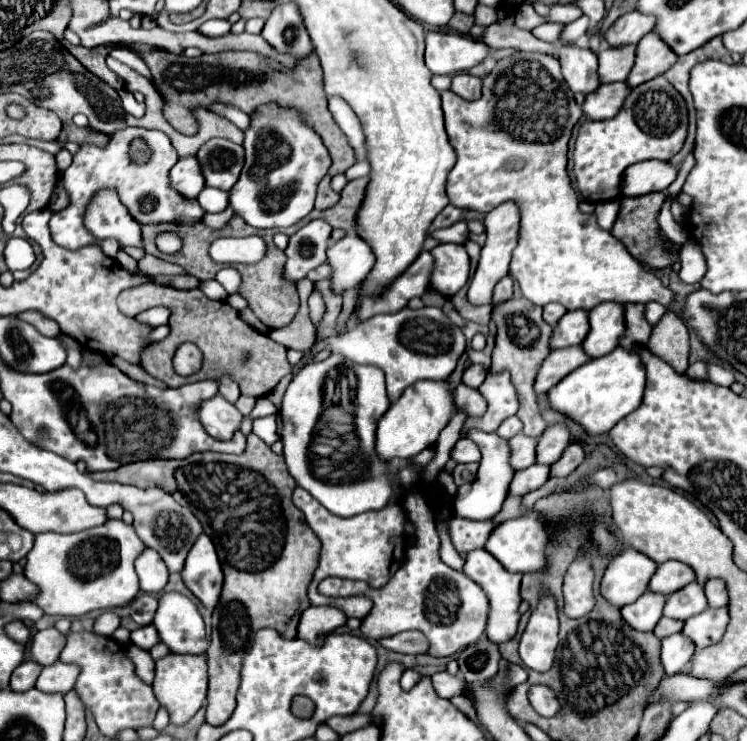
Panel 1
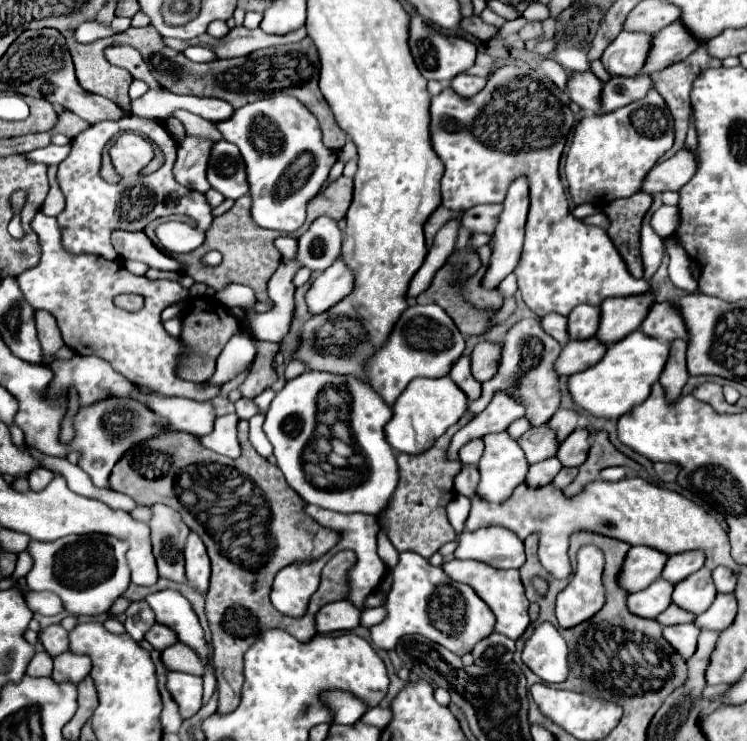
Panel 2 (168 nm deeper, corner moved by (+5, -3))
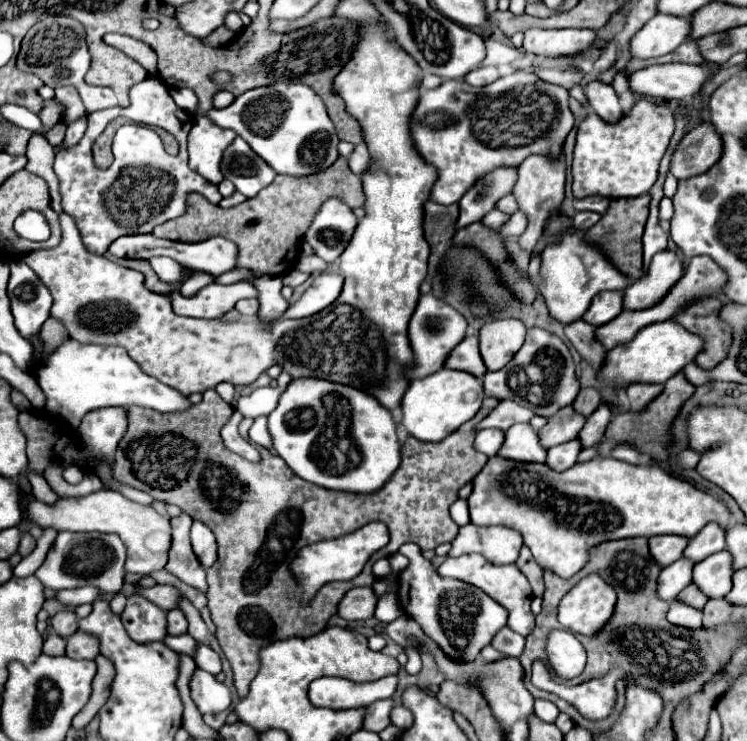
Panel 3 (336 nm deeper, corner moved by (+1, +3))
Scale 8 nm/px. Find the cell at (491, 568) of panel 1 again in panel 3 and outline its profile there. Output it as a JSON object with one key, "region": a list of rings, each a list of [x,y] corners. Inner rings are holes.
{"region":[[[462,555],[462,557],[446,557],[446,561],[438,567],[438,573],[442,577],[452,577],[452,579],[460,579],[464,583],[470,583],[478,589],[482,589],[486,595],[490,595],[494,601],[498,601],[502,607],[508,609],[510,617],[508,617],[508,627],[520,635],[530,635],[534,629],[534,615],[530,611],[530,603],[532,603],[532,589],[528,579],[520,573],[520,569],[516,565],[492,565],[486,559],[482,559],[482,555]]]}

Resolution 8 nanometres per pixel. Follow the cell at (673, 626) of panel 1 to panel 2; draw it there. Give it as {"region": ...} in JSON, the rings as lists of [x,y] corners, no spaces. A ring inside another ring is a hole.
{"region":[[[670,605],[664,613],[660,613],[656,617],[656,621],[662,625],[662,627],[668,627],[668,625],[680,625],[680,623],[692,623],[694,621],[694,613],[688,613],[676,605]]]}

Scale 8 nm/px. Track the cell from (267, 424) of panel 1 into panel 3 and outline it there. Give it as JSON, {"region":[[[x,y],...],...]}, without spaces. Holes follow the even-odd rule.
{"region":[[[258,417],[250,429],[250,439],[266,449],[272,447],[272,439],[270,439],[270,433],[268,433],[267,417]]]}

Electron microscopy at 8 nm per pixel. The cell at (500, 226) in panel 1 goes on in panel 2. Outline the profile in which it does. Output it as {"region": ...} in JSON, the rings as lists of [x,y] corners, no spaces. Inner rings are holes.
{"region":[[[518,177],[510,189],[508,189],[508,195],[502,203],[502,213],[498,217],[498,225],[494,229],[494,235],[492,235],[492,255],[490,255],[490,263],[488,263],[488,269],[480,281],[480,285],[484,289],[494,289],[498,287],[498,283],[510,275],[520,259],[520,253],[522,253],[522,243],[524,243],[524,223],[526,223],[526,213],[528,213],[528,185],[526,185],[526,179],[524,177]]]}

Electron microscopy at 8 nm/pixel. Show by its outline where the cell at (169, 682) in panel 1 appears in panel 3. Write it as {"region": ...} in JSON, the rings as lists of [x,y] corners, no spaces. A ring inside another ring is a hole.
{"region":[[[202,669],[194,671],[190,689],[200,713],[220,713],[230,707],[230,689]]]}

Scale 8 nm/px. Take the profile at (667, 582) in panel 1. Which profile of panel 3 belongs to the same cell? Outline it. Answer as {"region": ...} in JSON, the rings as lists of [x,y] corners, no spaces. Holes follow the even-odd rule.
{"region":[[[708,523],[698,535],[694,535],[694,539],[690,539],[690,543],[684,551],[684,557],[698,563],[712,553],[722,551],[726,547],[724,535],[726,535],[726,531],[722,531],[722,527],[718,527],[718,523]]]}

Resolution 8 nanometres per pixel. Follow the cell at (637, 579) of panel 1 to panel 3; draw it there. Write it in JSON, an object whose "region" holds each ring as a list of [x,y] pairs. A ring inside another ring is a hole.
{"region":[[[658,535],[650,539],[650,553],[658,565],[668,567],[682,557],[682,551],[686,549],[688,541],[690,539],[682,539],[682,535]]]}

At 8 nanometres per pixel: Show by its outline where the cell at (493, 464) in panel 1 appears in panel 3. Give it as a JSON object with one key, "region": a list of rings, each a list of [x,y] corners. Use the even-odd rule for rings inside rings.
{"region":[[[530,423],[512,425],[506,431],[506,441],[498,455],[514,461],[546,461],[546,449],[540,445],[540,435],[536,429],[530,427]]]}

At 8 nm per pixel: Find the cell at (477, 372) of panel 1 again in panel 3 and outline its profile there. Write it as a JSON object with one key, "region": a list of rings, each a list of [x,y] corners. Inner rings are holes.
{"region":[[[496,319],[480,329],[480,355],[488,371],[502,369],[516,355],[526,339],[526,325],[520,319]]]}

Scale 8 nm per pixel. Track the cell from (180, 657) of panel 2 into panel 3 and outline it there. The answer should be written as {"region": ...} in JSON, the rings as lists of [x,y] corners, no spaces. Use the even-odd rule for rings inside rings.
{"region":[[[198,645],[198,651],[196,651],[196,657],[194,657],[198,669],[204,669],[212,675],[218,675],[220,673],[220,657],[216,651],[212,651],[210,647],[206,645]]]}

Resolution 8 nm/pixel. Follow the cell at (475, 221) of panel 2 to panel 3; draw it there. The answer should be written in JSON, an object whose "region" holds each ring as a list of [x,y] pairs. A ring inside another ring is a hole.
{"region":[[[506,195],[504,199],[500,199],[500,201],[498,201],[496,209],[500,209],[500,211],[504,211],[504,213],[512,215],[512,213],[516,213],[516,211],[518,211],[518,201],[514,199],[514,195]]]}

